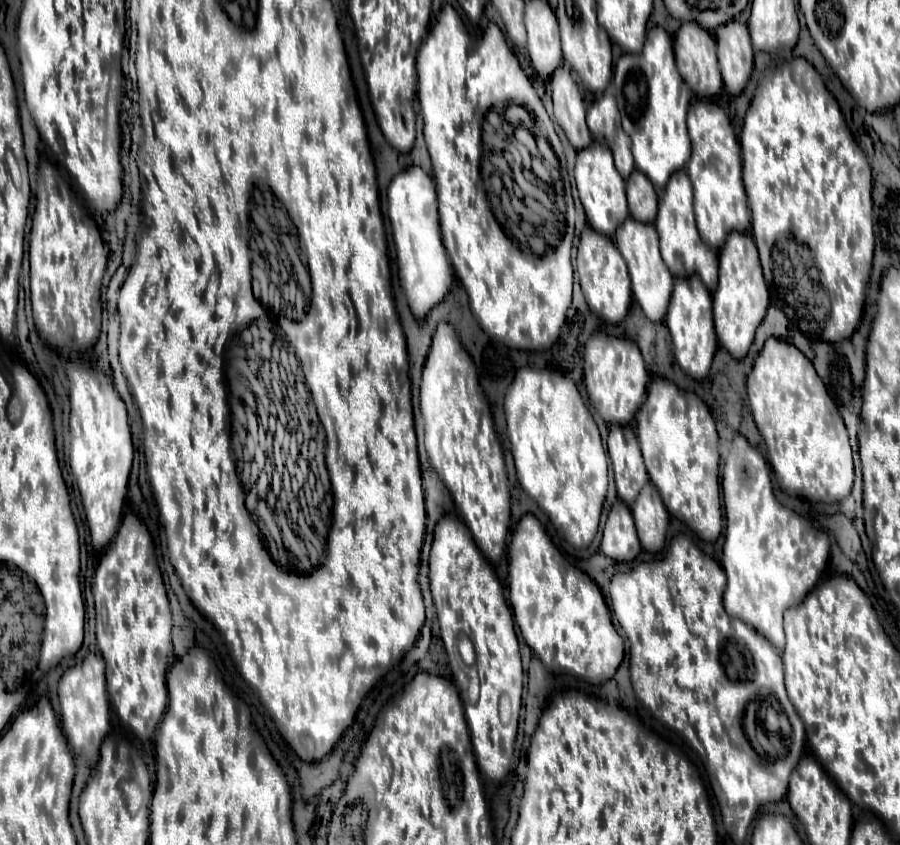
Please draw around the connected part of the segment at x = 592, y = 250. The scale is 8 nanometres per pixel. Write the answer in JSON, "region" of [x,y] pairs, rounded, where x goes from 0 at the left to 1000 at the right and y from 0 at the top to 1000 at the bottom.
{"region":[[[654,266],[643,280],[641,323],[646,330],[646,342],[650,347],[654,366],[661,373],[670,375],[674,382],[688,382],[697,373],[703,356],[703,344],[699,340],[699,321],[683,288],[679,283],[672,283],[672,278],[663,278],[663,273],[659,273],[659,269]]]}

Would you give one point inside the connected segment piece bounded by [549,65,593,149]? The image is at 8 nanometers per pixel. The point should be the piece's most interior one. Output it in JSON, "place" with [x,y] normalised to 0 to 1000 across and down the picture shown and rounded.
{"place":[631,121]}

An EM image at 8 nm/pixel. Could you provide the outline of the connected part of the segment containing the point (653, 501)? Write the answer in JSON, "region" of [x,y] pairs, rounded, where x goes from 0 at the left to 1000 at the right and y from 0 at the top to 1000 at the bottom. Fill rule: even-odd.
{"region":[[[721,569],[714,579],[708,593],[701,600],[710,640],[714,650],[730,654],[739,643],[739,628],[743,619],[743,607],[739,605],[739,598],[734,595],[734,586],[730,586],[730,579]]]}

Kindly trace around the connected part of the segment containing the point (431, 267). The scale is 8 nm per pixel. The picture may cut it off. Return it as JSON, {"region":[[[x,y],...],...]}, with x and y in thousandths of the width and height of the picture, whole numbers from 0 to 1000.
{"region":[[[457,195],[437,209],[432,219],[432,259],[441,290],[446,340],[452,349],[457,368],[463,375],[472,375],[488,356],[494,354],[503,340],[506,325],[490,285],[483,217],[468,198]]]}

